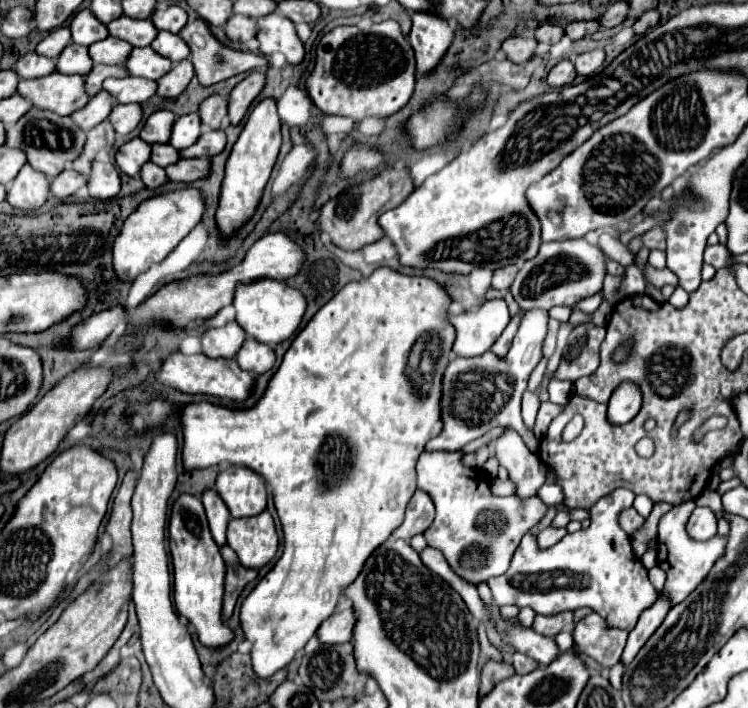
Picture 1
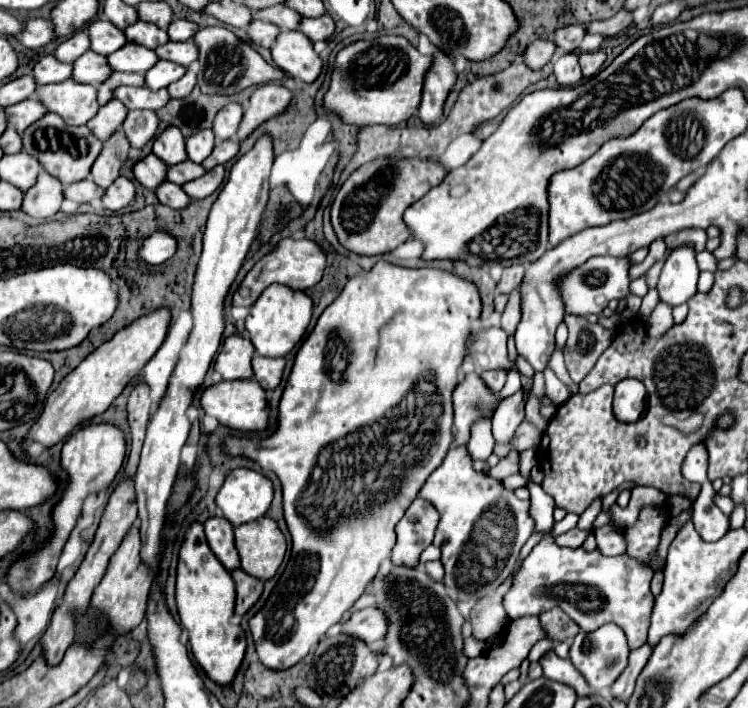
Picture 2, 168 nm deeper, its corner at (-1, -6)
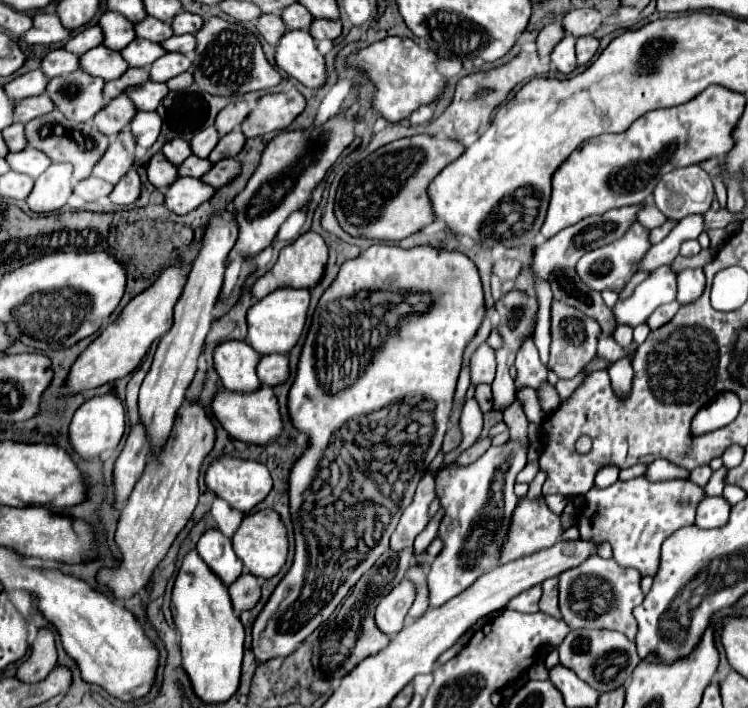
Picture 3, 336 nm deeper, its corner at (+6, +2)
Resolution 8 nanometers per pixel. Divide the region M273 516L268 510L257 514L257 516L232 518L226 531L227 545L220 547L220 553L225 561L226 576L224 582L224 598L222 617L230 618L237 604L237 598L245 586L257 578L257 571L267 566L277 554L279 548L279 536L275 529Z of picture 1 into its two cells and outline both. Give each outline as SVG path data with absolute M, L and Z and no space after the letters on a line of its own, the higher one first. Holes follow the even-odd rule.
M268 510L257 516L230 519L227 545L245 568L258 571L275 558L280 542L273 521Z
M229 545L220 547L220 553L226 566L222 609L222 617L226 620L232 616L237 598L245 590L245 586L257 578L258 572L242 566L239 557Z

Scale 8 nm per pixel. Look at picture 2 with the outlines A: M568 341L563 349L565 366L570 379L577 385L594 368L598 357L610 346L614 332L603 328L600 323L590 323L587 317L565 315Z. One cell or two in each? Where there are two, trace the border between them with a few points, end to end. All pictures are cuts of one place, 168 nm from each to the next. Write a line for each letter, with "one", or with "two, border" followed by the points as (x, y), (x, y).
A: one

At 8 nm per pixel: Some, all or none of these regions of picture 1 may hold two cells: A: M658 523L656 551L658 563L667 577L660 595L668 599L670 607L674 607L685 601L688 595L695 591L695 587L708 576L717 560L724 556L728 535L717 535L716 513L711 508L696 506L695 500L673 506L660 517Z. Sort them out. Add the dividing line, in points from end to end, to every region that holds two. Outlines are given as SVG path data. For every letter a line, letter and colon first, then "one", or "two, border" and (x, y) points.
A: two, border (697, 506), (687, 518), (685, 524), (686, 531), (694, 539), (700, 540), (716, 535)

